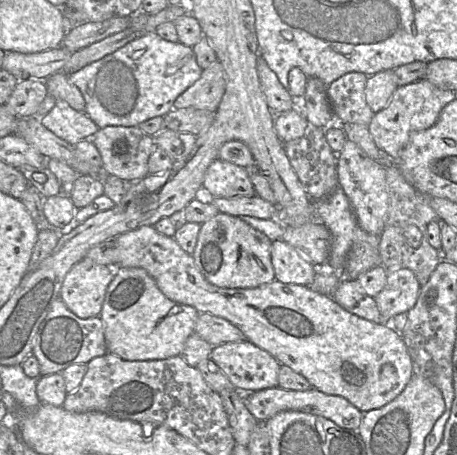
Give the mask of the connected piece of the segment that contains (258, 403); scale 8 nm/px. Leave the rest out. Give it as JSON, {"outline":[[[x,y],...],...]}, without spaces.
{"outline":[[[273,387],[255,392],[242,392],[244,403],[257,421],[267,421],[276,414],[284,411],[299,411],[325,417],[339,427],[357,430],[361,424],[363,414],[347,399],[341,396],[328,395],[314,388],[306,391],[294,391]]]}

